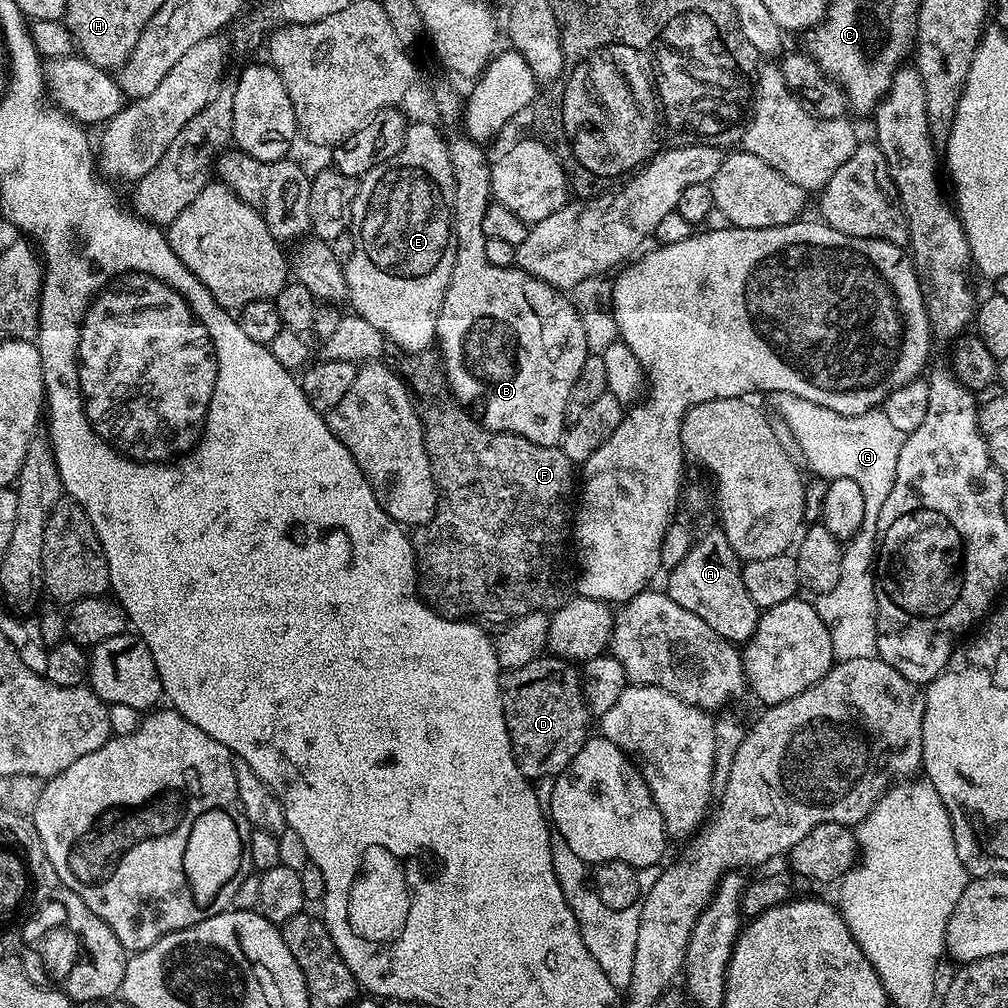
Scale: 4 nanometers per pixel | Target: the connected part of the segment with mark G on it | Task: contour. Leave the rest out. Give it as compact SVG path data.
M785 392L775 393L774 400L777 414L792 431L805 462L816 471L813 473L826 481L838 478L853 479L862 490L865 514L858 532L843 545L842 575L838 577L834 590L819 593L814 603L818 610L818 618L822 618L822 622L826 622L826 630L830 630L830 644L834 646L837 661L877 658L874 565L878 551L878 514L882 514L882 506L890 495L890 489L894 487L898 454L902 450L905 433L895 428L883 410L847 416L838 414L838 410L826 410L826 406L818 406L818 402L806 402L806 398L798 398Z

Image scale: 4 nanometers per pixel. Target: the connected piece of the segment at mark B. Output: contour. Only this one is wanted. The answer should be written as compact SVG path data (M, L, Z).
M463 134L448 140L448 152L452 155L450 166L456 183L452 215L456 253L436 327L436 344L448 389L456 401L469 409L490 431L518 434L532 444L555 448L563 441L572 391L589 354L583 322L561 289L552 288L521 268L503 268L490 262L487 257L488 237L482 230L482 218L486 218L486 210L492 200L490 156L488 160L484 153L487 151Z

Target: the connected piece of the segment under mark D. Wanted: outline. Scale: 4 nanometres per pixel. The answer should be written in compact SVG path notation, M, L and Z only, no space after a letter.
M543 654L526 666L520 666L512 671L505 671L502 676L500 690L506 726L512 743L512 753L518 762L518 770L535 782L542 776L557 777L565 772L574 762L578 750L590 739L588 720L590 713L584 697L584 681L579 667L571 660L563 660L560 656Z

